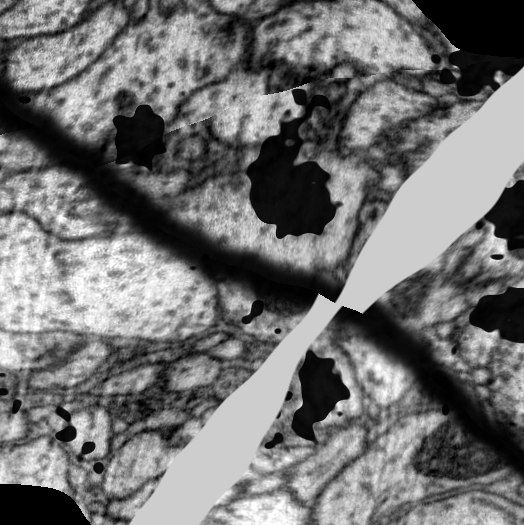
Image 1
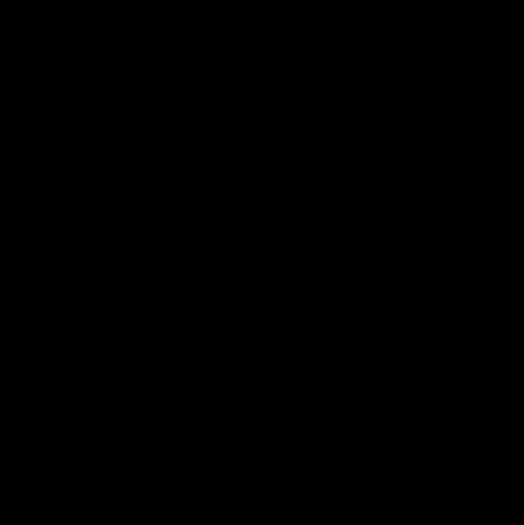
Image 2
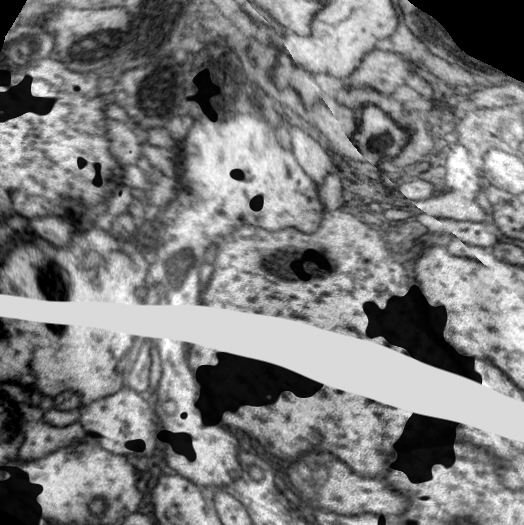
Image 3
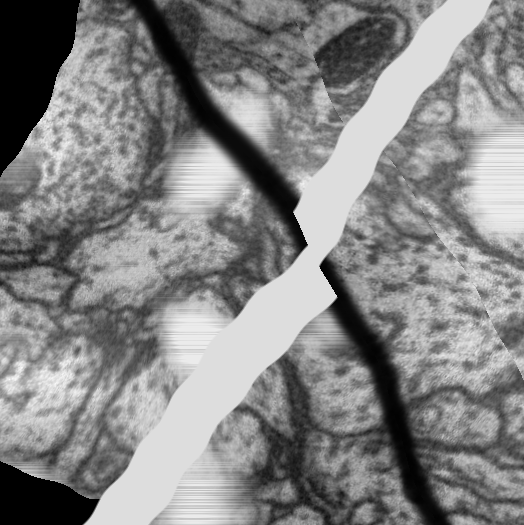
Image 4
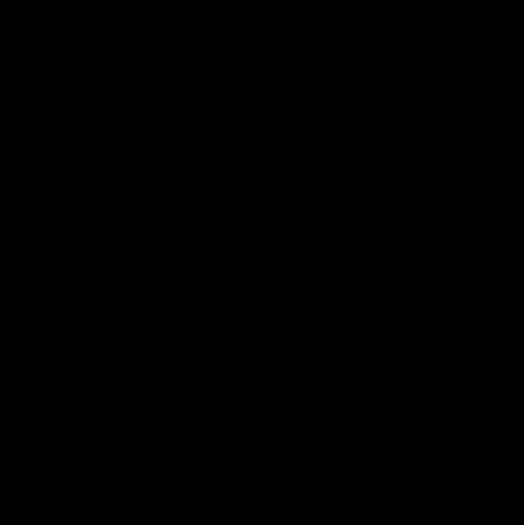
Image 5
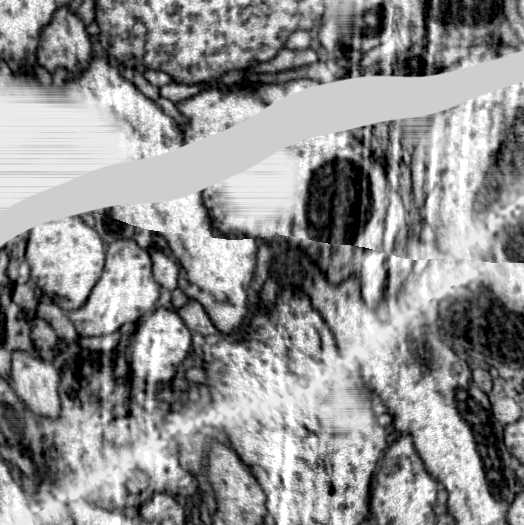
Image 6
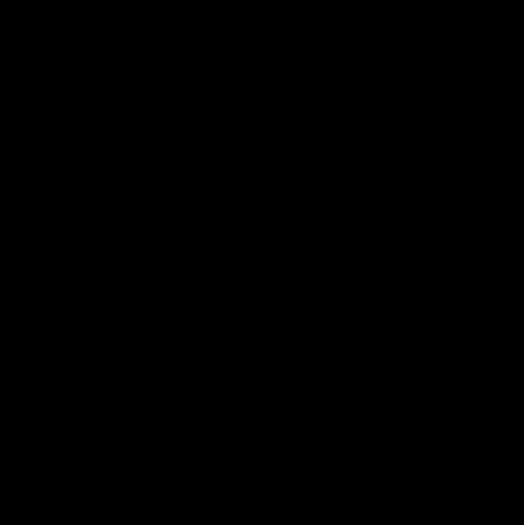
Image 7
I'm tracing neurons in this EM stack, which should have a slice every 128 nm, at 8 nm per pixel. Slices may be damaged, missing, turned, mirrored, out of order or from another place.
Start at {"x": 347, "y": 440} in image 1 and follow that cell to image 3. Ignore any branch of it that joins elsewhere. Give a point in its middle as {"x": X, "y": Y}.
{"x": 383, "y": 72}

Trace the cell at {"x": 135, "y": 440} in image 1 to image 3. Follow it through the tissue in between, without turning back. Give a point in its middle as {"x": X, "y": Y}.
{"x": 501, "y": 95}

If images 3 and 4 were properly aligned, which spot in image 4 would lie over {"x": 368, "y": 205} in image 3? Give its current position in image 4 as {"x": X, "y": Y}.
{"x": 326, "y": 130}

